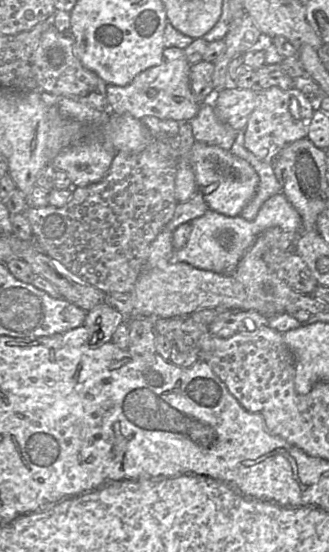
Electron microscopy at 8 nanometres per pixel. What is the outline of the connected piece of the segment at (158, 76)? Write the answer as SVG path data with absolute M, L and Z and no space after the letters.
M178 47L165 48L161 62L140 74L126 86L107 85L109 111L116 115L129 114L141 120L147 116L159 119L172 119L178 122L193 119L202 103L197 102L191 89L191 65L186 59L185 50Z

